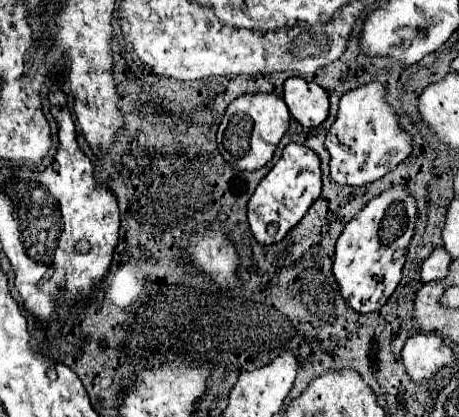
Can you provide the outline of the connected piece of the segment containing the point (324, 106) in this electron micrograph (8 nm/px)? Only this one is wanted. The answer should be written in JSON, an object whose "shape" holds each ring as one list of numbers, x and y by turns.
{"shape":[[291,77,285,81,283,101,289,107,291,117,301,127,319,127,329,113,327,91,313,81]]}

